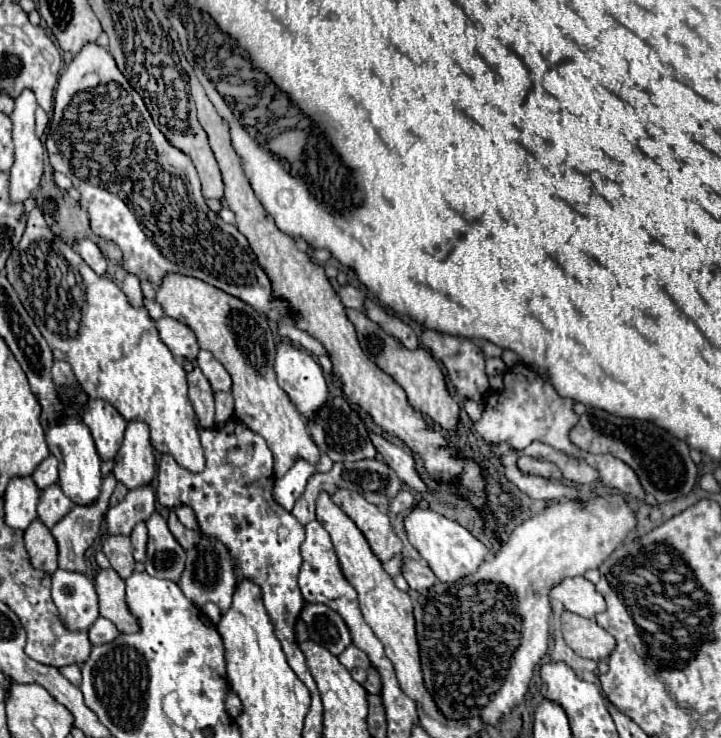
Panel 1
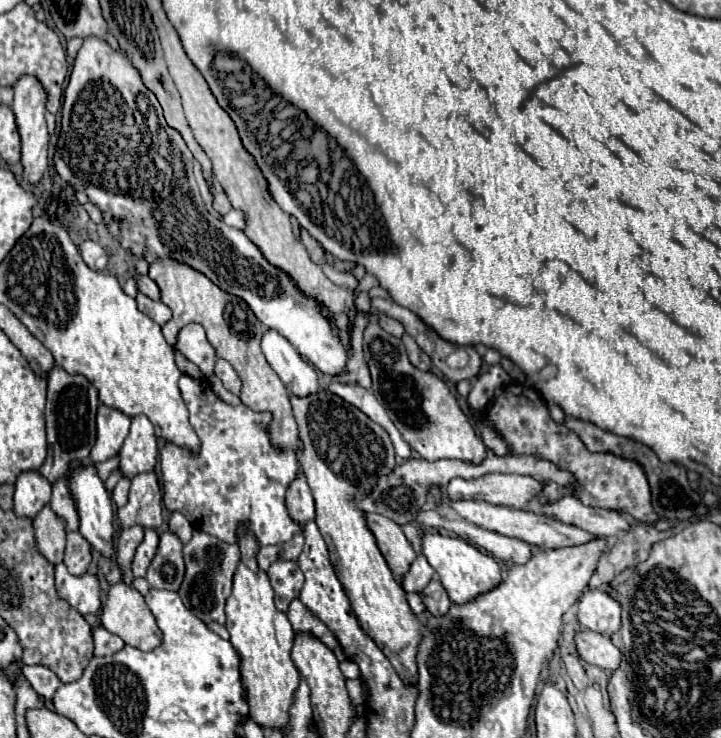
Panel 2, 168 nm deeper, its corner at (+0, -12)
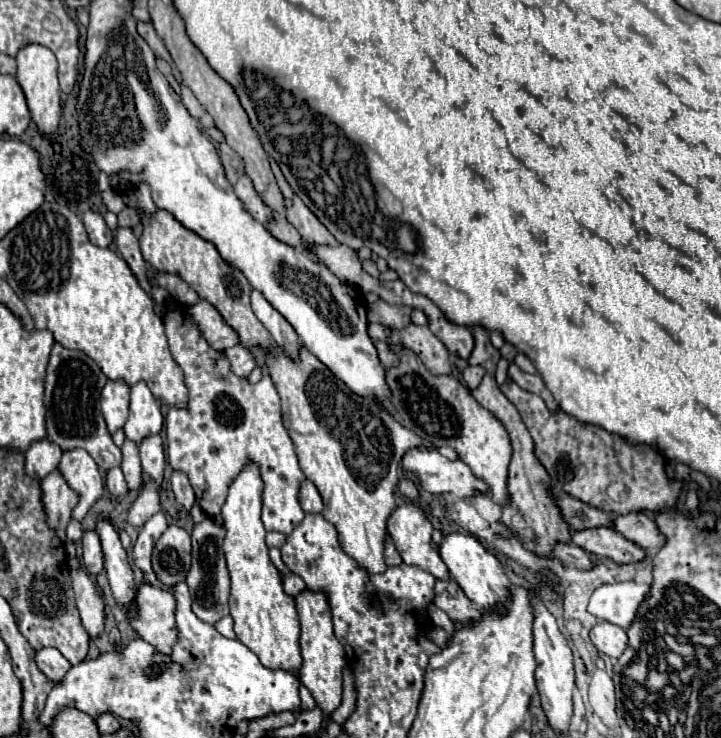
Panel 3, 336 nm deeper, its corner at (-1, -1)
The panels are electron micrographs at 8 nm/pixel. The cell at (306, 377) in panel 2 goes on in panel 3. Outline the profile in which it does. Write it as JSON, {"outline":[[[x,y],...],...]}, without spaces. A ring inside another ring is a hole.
{"outline":[[[252,291],[252,311],[256,313],[258,321],[270,331],[274,345],[284,349],[284,353],[288,353],[288,357],[296,357],[296,353],[300,349],[300,339],[298,339],[296,331],[258,291]]]}

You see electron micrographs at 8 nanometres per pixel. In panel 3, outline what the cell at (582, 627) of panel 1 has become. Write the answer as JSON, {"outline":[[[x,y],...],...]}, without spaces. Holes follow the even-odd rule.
{"outline":[[[600,621],[592,627],[590,631],[590,641],[594,643],[594,647],[608,655],[610,659],[618,659],[622,655],[622,651],[626,649],[628,645],[628,637],[626,637],[626,631],[608,623],[608,621]]]}

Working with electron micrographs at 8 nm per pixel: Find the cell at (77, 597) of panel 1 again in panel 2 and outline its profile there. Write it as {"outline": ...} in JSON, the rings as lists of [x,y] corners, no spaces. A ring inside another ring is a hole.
{"outline":[[[62,562],[55,567],[55,586],[59,596],[81,614],[97,614],[101,610],[101,586],[95,574],[75,578]]]}

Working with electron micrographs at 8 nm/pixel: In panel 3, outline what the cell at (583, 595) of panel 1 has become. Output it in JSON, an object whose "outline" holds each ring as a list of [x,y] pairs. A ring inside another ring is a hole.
{"outline":[[[634,581],[600,585],[590,597],[588,613],[598,617],[600,621],[608,621],[622,629],[628,629],[648,589],[648,585],[638,585]]]}

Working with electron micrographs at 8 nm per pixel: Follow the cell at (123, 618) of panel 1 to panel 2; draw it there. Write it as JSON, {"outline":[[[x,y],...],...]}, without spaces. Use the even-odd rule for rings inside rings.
{"outline":[[[125,582],[111,586],[107,594],[107,602],[101,610],[101,626],[107,628],[111,634],[117,634],[125,644],[139,648],[139,650],[153,650],[163,640],[163,634],[155,622],[155,616],[145,604],[145,598],[133,586],[127,586]]]}

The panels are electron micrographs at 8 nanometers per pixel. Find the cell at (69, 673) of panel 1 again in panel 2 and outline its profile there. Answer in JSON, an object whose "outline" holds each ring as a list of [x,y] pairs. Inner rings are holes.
{"outline":[[[37,664],[37,666],[23,666],[23,674],[27,676],[27,680],[35,688],[35,692],[41,694],[47,700],[51,700],[55,690],[59,688],[59,684],[63,684],[55,676],[55,672],[51,672],[47,666],[41,666],[41,664]]]}

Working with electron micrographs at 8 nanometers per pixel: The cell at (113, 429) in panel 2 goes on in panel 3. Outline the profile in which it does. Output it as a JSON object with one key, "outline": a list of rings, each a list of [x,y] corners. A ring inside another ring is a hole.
{"outline":[[[108,381],[102,389],[100,405],[110,435],[122,429],[124,421],[128,419],[128,393],[130,387],[124,381]]]}

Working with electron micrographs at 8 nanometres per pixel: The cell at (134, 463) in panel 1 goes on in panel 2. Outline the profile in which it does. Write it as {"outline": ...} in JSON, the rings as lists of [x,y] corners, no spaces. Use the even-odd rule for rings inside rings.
{"outline":[[[139,414],[131,418],[131,432],[121,446],[121,474],[123,476],[137,476],[139,472],[149,472],[155,468],[157,462],[157,436],[153,424],[147,416]]]}

